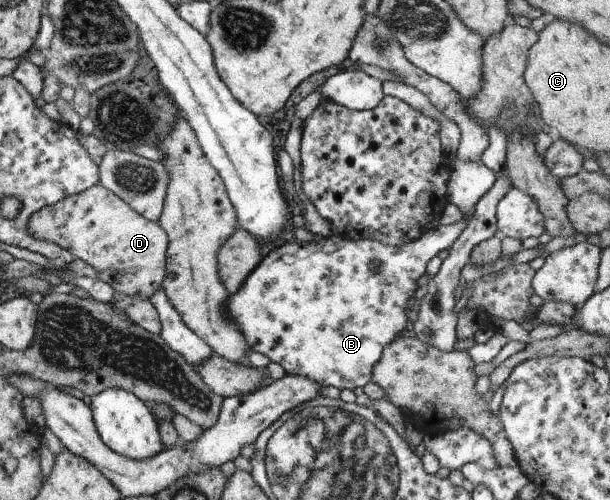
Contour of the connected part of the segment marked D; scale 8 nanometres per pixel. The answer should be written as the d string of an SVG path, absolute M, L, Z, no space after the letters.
M101 184L33 212L27 220L27 232L37 240L52 241L86 262L99 273L98 280L111 286L113 292L148 300L163 281L168 244L165 232L157 222L131 211Z

